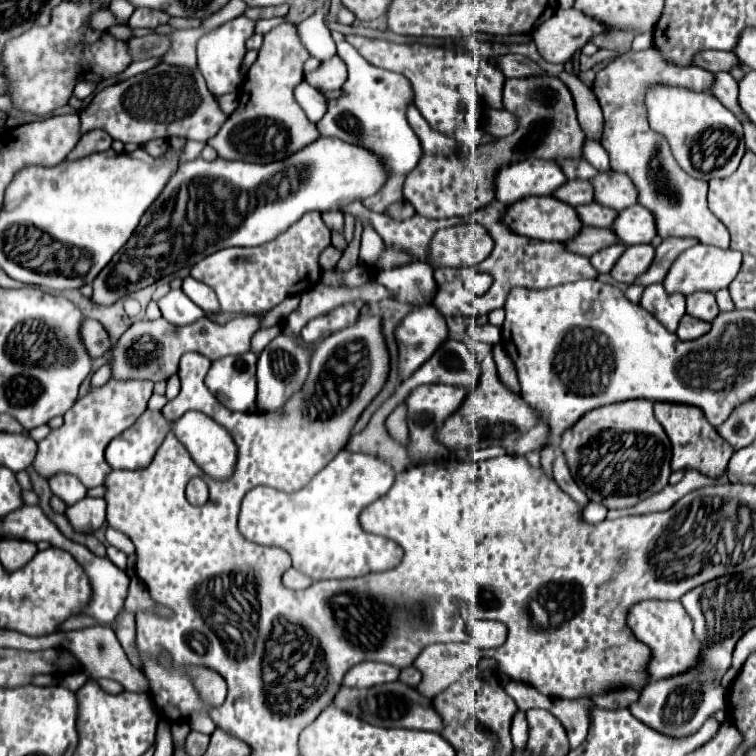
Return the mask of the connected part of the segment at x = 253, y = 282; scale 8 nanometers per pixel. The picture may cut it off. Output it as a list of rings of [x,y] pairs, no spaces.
[[[318,211],[306,213],[276,239],[258,247],[228,247],[198,261],[190,275],[214,289],[220,311],[232,315],[260,315],[290,295],[312,289],[322,275],[318,255],[330,245],[330,229]]]

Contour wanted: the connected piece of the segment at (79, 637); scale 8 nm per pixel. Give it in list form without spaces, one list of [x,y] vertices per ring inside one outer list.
[[[86,627],[86,629],[73,630],[73,631],[58,631],[52,633],[52,635],[44,635],[44,637],[28,637],[28,635],[22,635],[18,631],[14,631],[14,649],[22,649],[22,651],[40,651],[40,649],[50,649],[50,647],[64,647],[68,651],[72,651],[78,661],[84,665],[86,673],[92,677],[92,679],[100,679],[100,677],[108,677],[108,679],[114,679],[118,681],[124,689],[128,691],[148,691],[148,681],[144,679],[142,671],[136,669],[122,645],[118,643],[114,631],[110,627]]]

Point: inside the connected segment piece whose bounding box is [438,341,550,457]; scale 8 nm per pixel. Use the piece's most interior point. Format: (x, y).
(492, 413)

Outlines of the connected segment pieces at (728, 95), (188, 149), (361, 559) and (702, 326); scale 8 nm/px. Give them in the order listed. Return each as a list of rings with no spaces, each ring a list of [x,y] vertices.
[[[716,73],[716,83],[712,85],[710,93],[714,93],[730,111],[734,111],[742,119],[750,121],[738,103],[738,83],[734,81],[734,77],[730,73]]]
[[[188,141],[188,143],[184,145],[184,159],[182,159],[182,161],[188,161],[188,159],[198,157],[200,151],[204,149],[204,145],[206,145],[206,143],[202,143],[202,141]]]
[[[340,451],[318,475],[314,475],[314,479],[304,489],[296,493],[280,493],[272,487],[254,487],[252,491],[248,491],[242,501],[238,519],[240,533],[246,535],[248,541],[260,545],[278,545],[286,549],[292,555],[292,565],[316,581],[360,577],[374,571],[394,569],[402,561],[402,547],[386,537],[366,533],[358,523],[360,511],[382,497],[394,485],[394,477],[396,471],[392,469],[392,465],[388,465],[378,455]]]
[[[684,315],[680,319],[680,325],[676,329],[676,335],[680,339],[684,339],[684,341],[692,341],[692,339],[696,339],[696,337],[708,333],[708,331],[710,331],[710,323],[704,323],[700,319],[694,319],[692,315]]]

